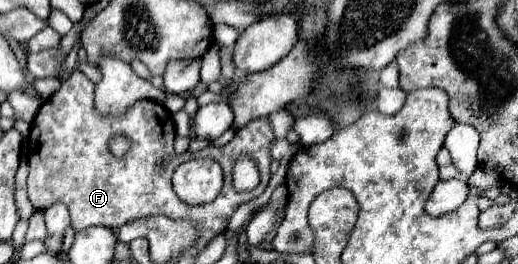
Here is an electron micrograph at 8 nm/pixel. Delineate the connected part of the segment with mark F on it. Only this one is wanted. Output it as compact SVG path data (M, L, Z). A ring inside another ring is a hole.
M75 70L61 88L39 108L33 130L29 134L31 154L29 154L29 178L27 178L27 192L33 208L43 210L55 202L63 202L69 208L71 224L75 232L83 232L89 226L111 226L119 228L123 224L163 214L169 218L183 218L193 220L201 228L201 238L207 244L223 234L227 229L228 220L242 203L261 195L267 188L271 172L269 166L273 158L269 146L275 142L273 126L269 118L257 118L237 130L235 138L227 146L207 146L199 152L175 154L175 124L173 114L163 106L155 104L155 100L143 100L125 114L125 118L117 118L109 122L109 118L95 116L93 104L93 86L91 80L81 72ZM113 136L125 136L129 140L129 150L123 156L115 156L109 150L109 142ZM233 154L253 154L257 164L261 166L261 186L253 190L253 194L237 194L231 188L231 162ZM193 156L209 156L217 160L223 168L223 190L215 202L205 206L189 206L177 198L171 188L171 174L173 170ZM167 158L167 164L157 170L155 162ZM177 162L177 164L175 164Z

